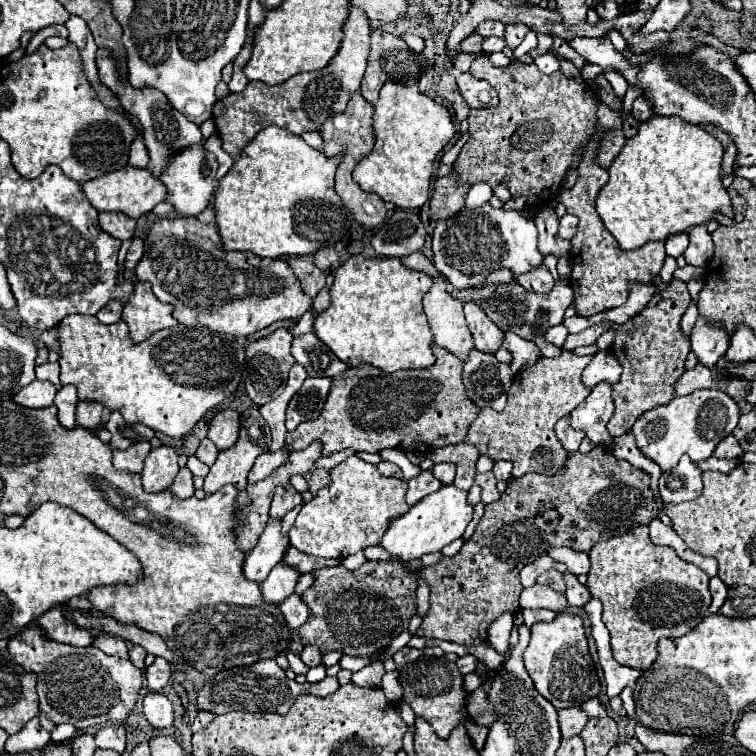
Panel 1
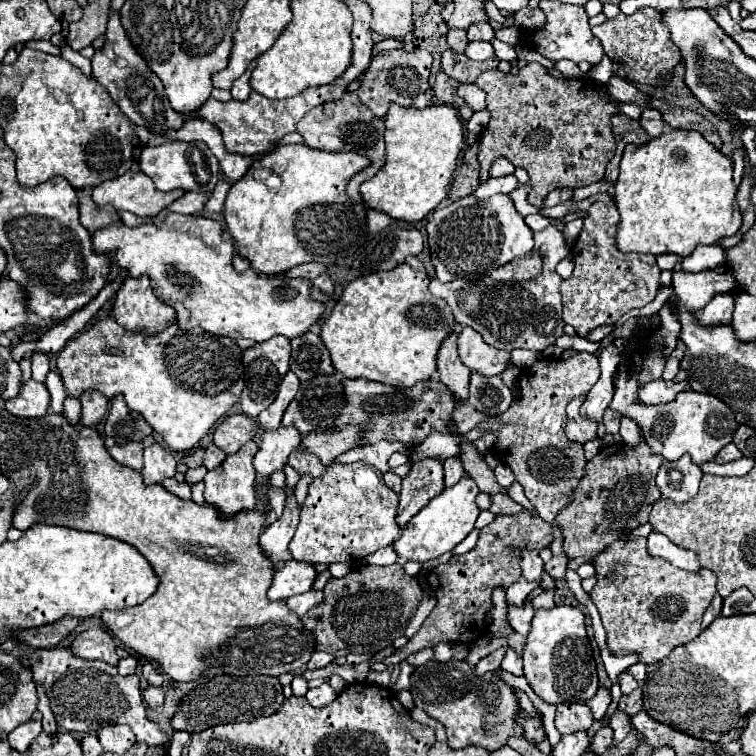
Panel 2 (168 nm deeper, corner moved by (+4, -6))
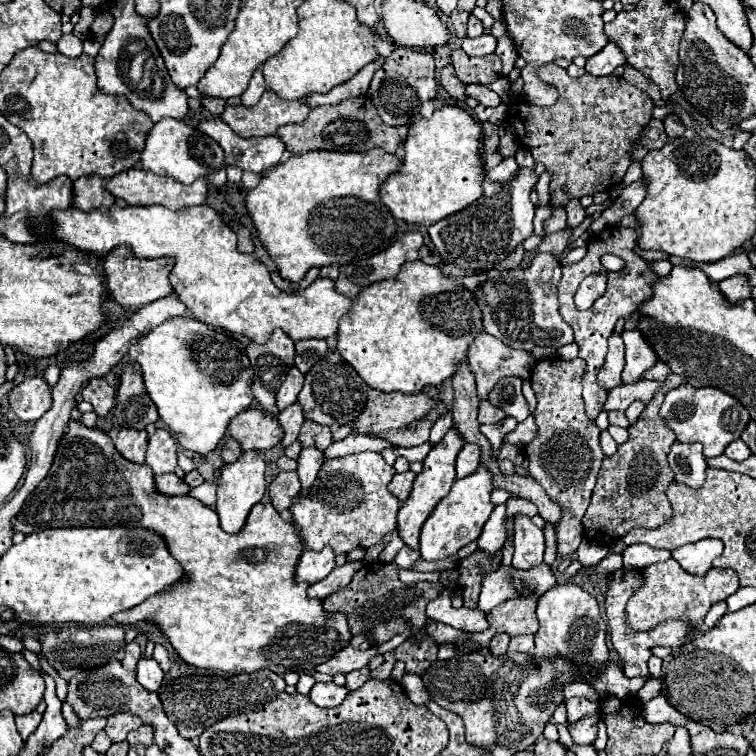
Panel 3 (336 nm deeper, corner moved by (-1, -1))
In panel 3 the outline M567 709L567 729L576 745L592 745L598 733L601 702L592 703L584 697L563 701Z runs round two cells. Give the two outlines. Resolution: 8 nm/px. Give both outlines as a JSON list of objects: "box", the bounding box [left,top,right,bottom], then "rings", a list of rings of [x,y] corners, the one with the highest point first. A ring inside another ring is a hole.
[{"box":[563,697,601,724],"rings":[[[572,697],[563,701],[567,709],[567,722],[568,724],[576,723],[584,716],[601,716],[600,705],[601,702],[592,703],[584,697]]]},{"box":[567,716,599,745],"rings":[[[584,716],[584,719],[567,725],[572,742],[576,745],[592,745],[598,733],[599,716]]]}]

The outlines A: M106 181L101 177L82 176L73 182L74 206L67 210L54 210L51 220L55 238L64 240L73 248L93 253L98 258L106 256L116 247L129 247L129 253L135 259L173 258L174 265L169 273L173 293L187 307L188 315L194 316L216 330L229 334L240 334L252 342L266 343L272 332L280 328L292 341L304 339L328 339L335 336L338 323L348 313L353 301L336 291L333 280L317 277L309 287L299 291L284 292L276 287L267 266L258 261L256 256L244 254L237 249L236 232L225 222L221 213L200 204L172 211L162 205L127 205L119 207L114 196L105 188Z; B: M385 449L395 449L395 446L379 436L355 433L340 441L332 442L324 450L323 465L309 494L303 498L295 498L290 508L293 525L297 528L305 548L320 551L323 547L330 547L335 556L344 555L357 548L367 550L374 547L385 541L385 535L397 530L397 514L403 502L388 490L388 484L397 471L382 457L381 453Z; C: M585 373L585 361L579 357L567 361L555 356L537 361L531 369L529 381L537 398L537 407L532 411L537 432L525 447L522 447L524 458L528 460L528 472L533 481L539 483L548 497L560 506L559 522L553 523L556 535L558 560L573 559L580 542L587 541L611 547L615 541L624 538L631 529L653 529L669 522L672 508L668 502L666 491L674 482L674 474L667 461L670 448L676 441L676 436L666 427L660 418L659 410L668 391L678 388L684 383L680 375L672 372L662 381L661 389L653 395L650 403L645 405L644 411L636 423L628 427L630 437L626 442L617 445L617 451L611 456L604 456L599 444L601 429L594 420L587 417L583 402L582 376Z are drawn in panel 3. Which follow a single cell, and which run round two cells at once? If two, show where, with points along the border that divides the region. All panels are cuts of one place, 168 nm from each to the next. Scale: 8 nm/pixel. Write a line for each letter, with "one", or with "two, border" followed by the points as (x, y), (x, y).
A: two, border (115, 204), (109, 207), (93, 208), (86, 211), (75, 206), (73, 207)
B: two, border (380, 453), (360, 451), (354, 454), (329, 458), (323, 462)
C: two, border (604, 456), (601, 460), (585, 513), (581, 518), (584, 537)

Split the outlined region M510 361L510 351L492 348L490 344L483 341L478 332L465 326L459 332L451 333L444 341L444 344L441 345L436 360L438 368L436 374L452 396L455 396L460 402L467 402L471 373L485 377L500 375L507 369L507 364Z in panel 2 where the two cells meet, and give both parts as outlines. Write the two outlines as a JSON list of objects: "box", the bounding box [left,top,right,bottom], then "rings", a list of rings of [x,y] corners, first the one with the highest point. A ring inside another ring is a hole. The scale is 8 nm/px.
[{"box":[458,326,511,377],"rings":[[[467,326],[458,332],[458,356],[471,373],[485,377],[502,374],[511,361],[510,351],[492,348],[478,332]]]},{"box":[436,332,471,402],"rings":[[[458,332],[451,333],[441,345],[436,360],[436,374],[445,384],[452,396],[460,402],[467,402],[469,398],[469,385],[471,370],[459,360]]]}]

